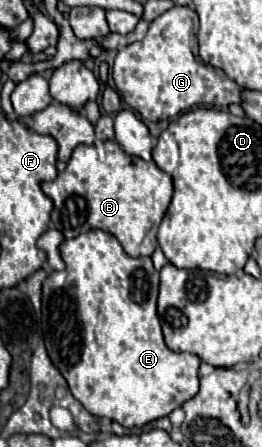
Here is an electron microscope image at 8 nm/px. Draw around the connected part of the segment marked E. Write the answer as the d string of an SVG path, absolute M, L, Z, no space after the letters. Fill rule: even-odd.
M87 231L75 239L63 241L61 245L61 257L65 261L65 271L53 271L45 283L43 283L43 317L41 317L41 325L43 325L43 337L45 337L45 347L49 351L49 357L53 361L53 365L61 371L61 375L67 379L69 389L73 393L73 397L95 417L107 417L111 421L117 421L119 425L131 429L131 427L143 427L155 419L167 417L173 409L181 407L187 399L191 399L191 395L199 393L199 365L201 359L197 355L191 353L175 353L171 351L165 341L163 341L163 333L161 333L161 325L159 325L159 315L157 315L157 291L159 291L159 271L153 269L151 257L129 257L121 243L107 231Z

